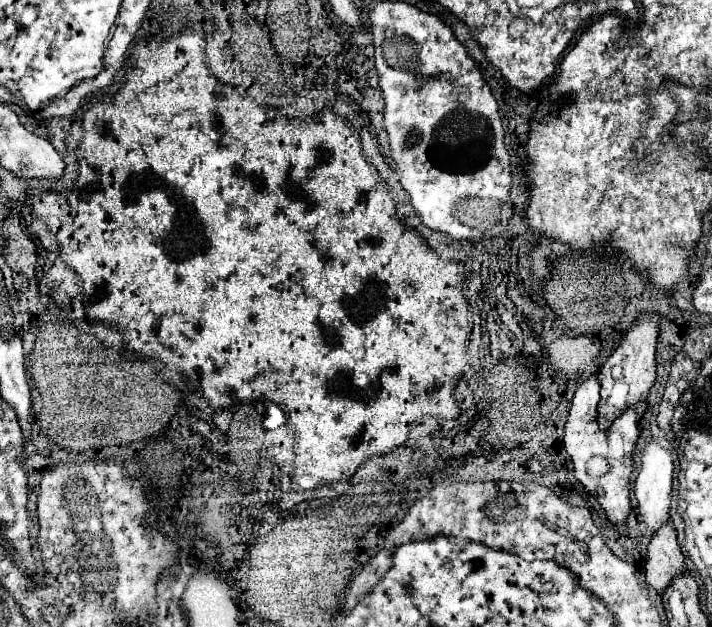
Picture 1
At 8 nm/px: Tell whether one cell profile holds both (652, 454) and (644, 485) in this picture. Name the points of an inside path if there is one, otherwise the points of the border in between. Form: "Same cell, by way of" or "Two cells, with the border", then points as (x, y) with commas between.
Same cell, by way of (652, 470)

